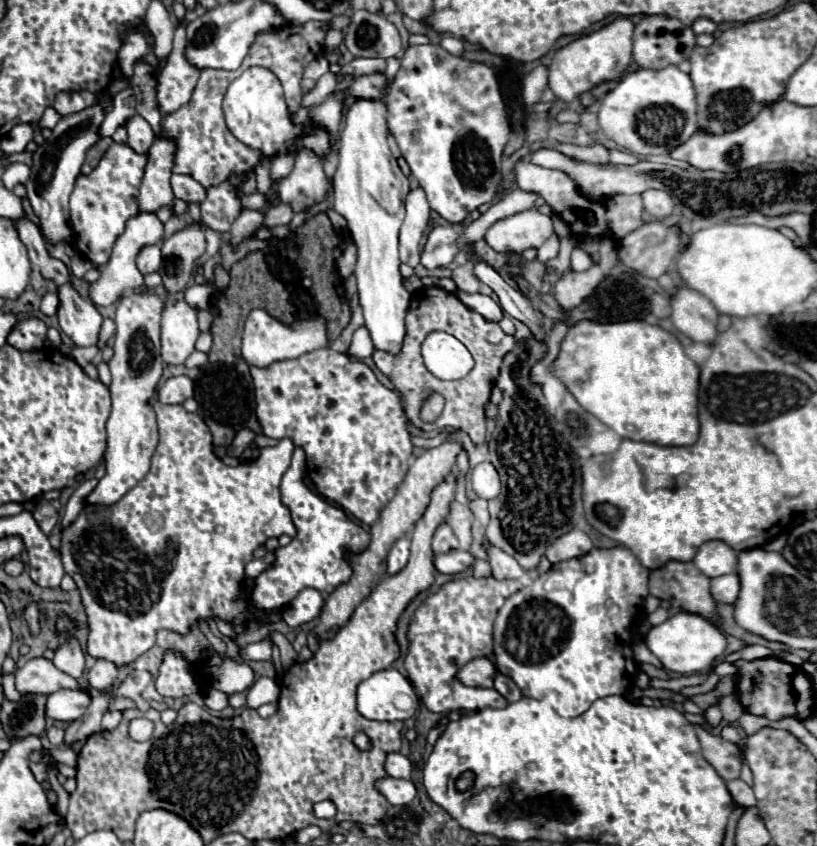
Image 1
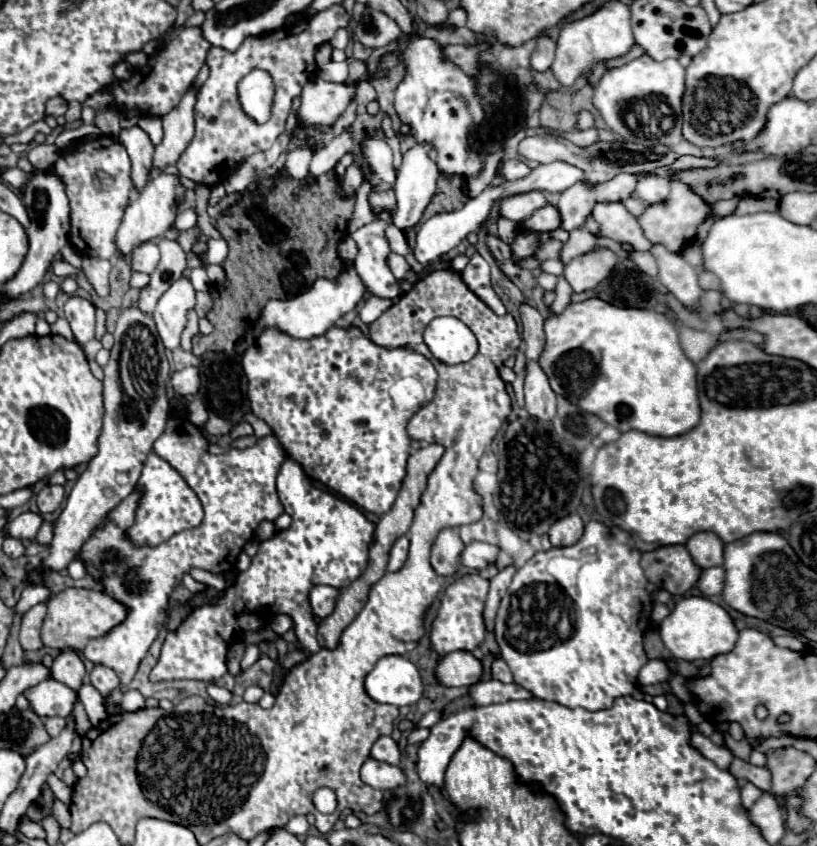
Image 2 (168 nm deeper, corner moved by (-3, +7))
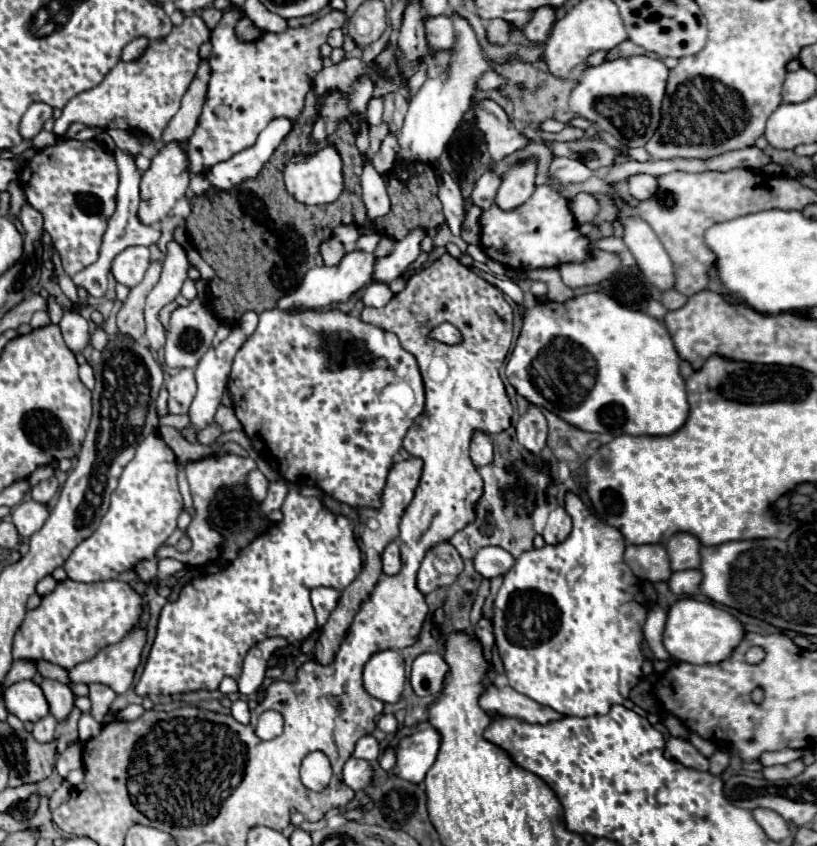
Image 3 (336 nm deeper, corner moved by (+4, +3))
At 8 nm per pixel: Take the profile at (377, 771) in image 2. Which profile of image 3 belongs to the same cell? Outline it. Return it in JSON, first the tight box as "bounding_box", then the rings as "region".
{"bounding_box":[344,757,374,791],"region":[[[350,757],[344,765],[344,783],[348,787],[352,787],[354,791],[360,791],[360,789],[366,789],[368,785],[374,783],[374,767],[364,761],[364,759],[356,759],[356,757]]]}

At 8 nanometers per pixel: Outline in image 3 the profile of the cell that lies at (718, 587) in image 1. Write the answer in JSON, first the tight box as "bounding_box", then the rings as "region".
{"bounding_box":[668,569,702,595],"region":[[[690,569],[690,571],[676,571],[670,579],[668,579],[668,587],[670,591],[674,591],[676,595],[694,595],[700,591],[700,583],[702,583],[702,575],[698,569]]]}

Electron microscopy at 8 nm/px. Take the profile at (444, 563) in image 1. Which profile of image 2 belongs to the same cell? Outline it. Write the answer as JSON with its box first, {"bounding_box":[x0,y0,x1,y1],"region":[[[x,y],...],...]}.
{"bounding_box":[461,541,499,569],"region":[[[475,541],[475,543],[469,543],[465,545],[463,549],[463,555],[461,555],[461,563],[465,567],[471,567],[471,569],[485,569],[489,563],[495,563],[499,555],[499,547],[495,545],[489,545],[489,543],[481,543],[481,541]]]}

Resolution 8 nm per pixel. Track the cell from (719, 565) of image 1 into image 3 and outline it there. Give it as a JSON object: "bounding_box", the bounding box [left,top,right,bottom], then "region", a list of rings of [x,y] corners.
{"bounding_box":[666,533,700,571],"region":[[[676,533],[666,543],[672,571],[682,569],[698,569],[700,567],[700,541],[688,533]]]}

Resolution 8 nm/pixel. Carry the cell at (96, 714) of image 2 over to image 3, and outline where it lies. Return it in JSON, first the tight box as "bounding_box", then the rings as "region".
{"bounding_box":[78,713,100,741],"region":[[[82,713],[82,717],[80,717],[80,723],[78,723],[78,739],[80,741],[88,741],[90,737],[96,737],[98,733],[100,733],[100,723],[96,723],[94,721],[94,717],[90,715],[90,713]]]}

